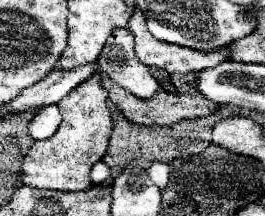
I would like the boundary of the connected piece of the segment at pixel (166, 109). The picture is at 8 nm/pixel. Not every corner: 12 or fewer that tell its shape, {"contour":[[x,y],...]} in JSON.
{"contour":[[195,72],[173,74],[177,92],[141,100],[103,76],[123,116],[145,126],[217,112],[187,84]]}

